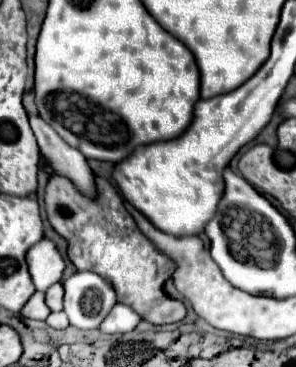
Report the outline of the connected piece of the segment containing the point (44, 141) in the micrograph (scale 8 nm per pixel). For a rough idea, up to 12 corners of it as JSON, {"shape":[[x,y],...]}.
{"shape":[[29,114],[41,154],[55,174],[95,194],[85,156],[37,114]]}

